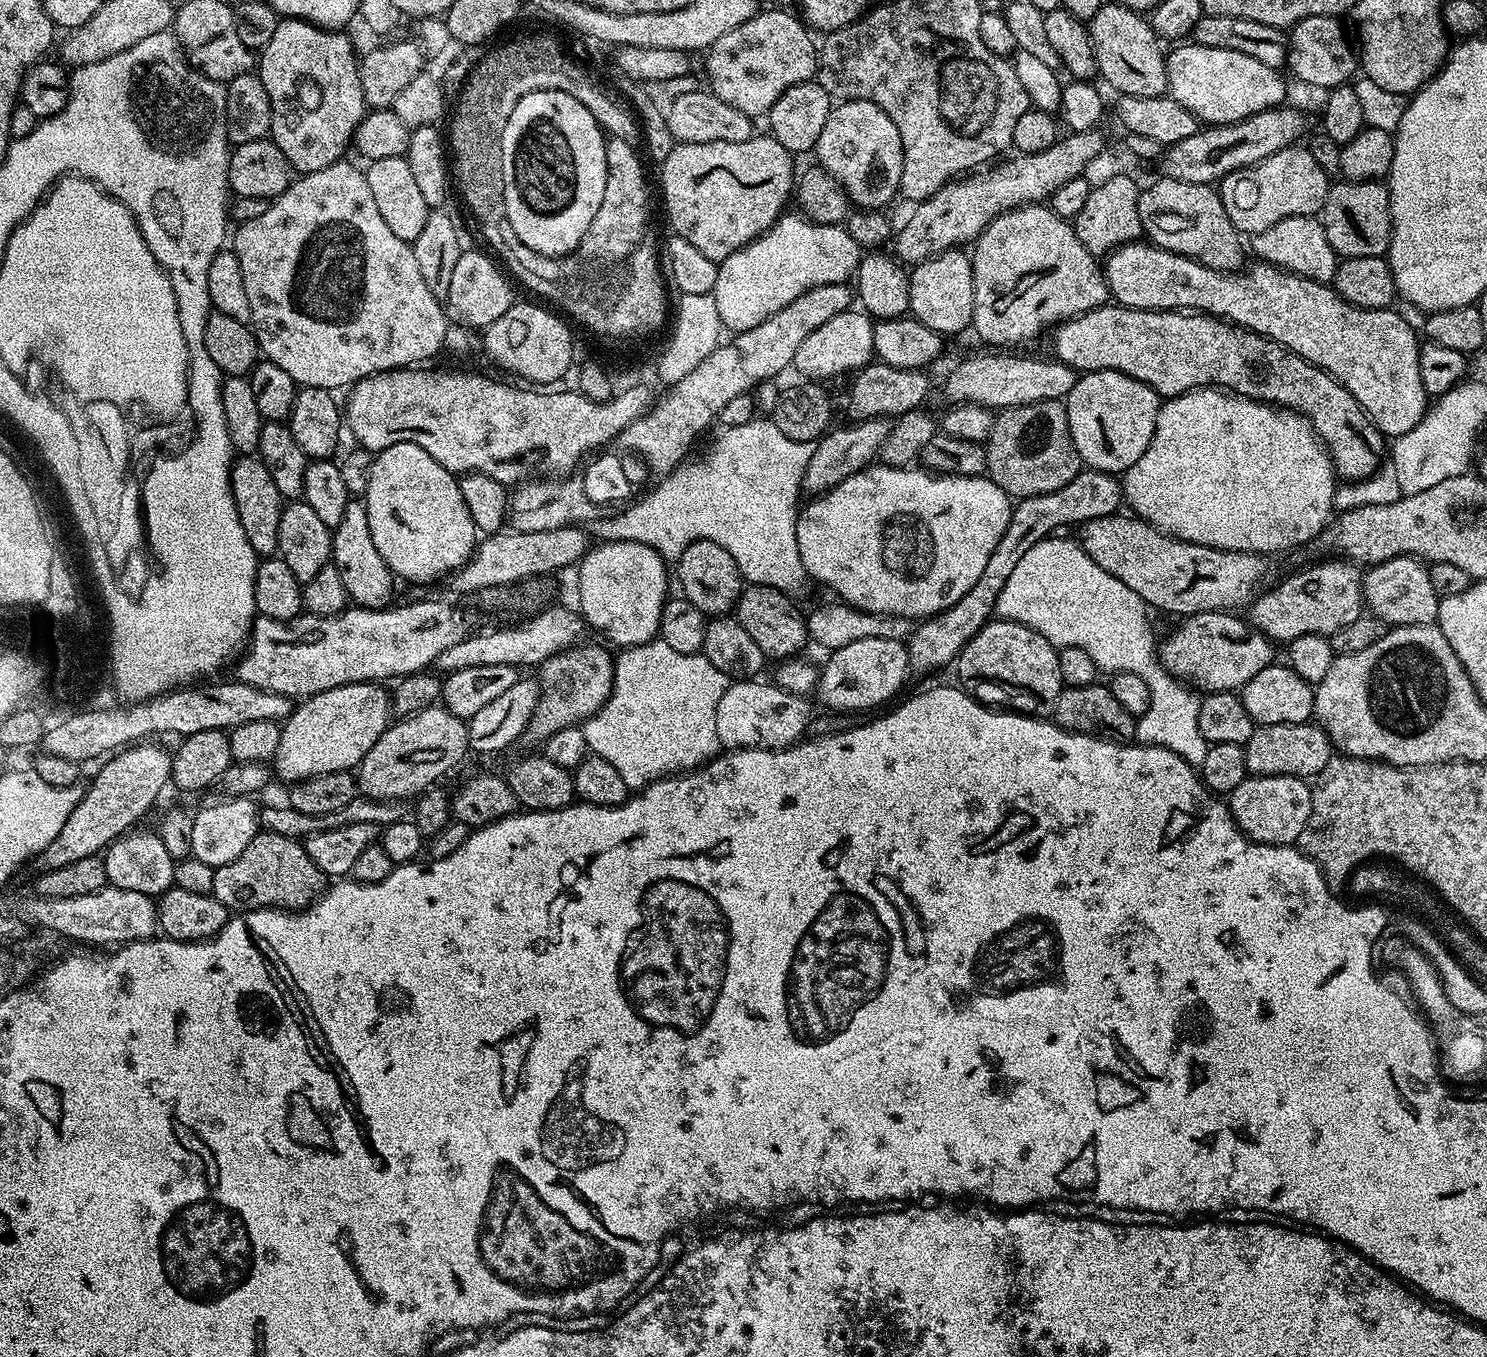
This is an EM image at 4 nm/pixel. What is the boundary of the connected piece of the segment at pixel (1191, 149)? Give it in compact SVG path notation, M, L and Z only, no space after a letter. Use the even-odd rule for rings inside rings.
M1288 107L1268 108L1233 124L1197 127L1190 138L1182 138L1182 142L1174 142L1163 149L1158 159L1159 175L1166 180L1215 185L1225 176L1278 154L1278 150L1293 147L1305 139L1308 120L1298 109Z

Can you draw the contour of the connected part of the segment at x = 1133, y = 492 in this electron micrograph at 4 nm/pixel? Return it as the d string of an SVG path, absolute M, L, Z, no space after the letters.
M1209 386L1194 388L1191 392L1184 392L1180 396L1165 399L1161 403L1154 438L1150 438L1150 446L1146 446L1142 458L1138 458L1138 462L1134 462L1134 466L1130 466L1127 472L1123 473L1122 496L1127 503L1128 500L1132 503L1131 511L1139 519L1146 521L1147 524L1153 524L1170 536L1177 536L1179 540L1189 540L1195 544L1205 544L1227 552L1269 554L1268 552L1284 552L1287 548L1308 544L1319 537L1333 515L1332 499L1336 496L1336 484L1338 485L1338 477L1336 469L1332 467L1332 460L1305 416L1299 416L1291 408L1261 404L1260 401L1250 400L1247 396L1229 394L1215 386Z

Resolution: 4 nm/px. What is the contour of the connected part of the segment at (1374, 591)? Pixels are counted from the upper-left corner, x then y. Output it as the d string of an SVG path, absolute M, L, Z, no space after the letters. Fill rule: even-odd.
M1395 556L1381 564L1371 565L1363 573L1364 602L1367 611L1373 612L1384 626L1399 626L1401 624L1436 624L1440 614L1440 593L1434 590L1432 573L1417 557Z

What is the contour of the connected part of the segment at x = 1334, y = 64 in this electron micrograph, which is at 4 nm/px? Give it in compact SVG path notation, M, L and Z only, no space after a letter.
M1315 16L1306 18L1302 22L1293 24L1290 29L1290 35L1286 40L1288 50L1287 67L1292 67L1292 72L1304 84L1313 84L1316 88L1331 90L1349 83L1348 80L1355 72L1358 72L1358 52L1354 47L1353 41L1344 33L1344 28L1340 25L1341 21L1334 16Z

